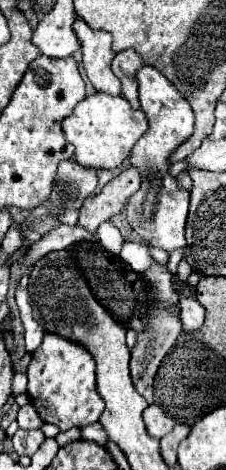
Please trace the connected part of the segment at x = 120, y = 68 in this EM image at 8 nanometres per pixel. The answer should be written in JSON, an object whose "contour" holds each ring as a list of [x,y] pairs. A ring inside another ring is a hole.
{"contour":[[[123,50],[115,54],[113,58],[113,74],[121,80],[123,86],[123,96],[129,100],[131,108],[139,108],[139,98],[137,98],[137,82],[135,82],[135,72],[143,66],[141,56],[135,50]]]}

